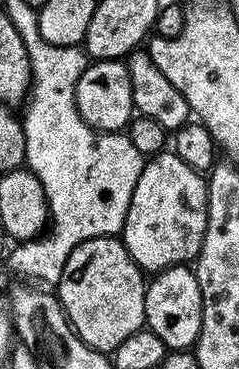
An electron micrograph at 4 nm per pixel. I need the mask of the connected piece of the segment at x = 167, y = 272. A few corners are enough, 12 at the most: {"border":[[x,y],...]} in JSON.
{"border":[[190,265],[147,282],[145,326],[168,351],[201,332],[201,284]]}

